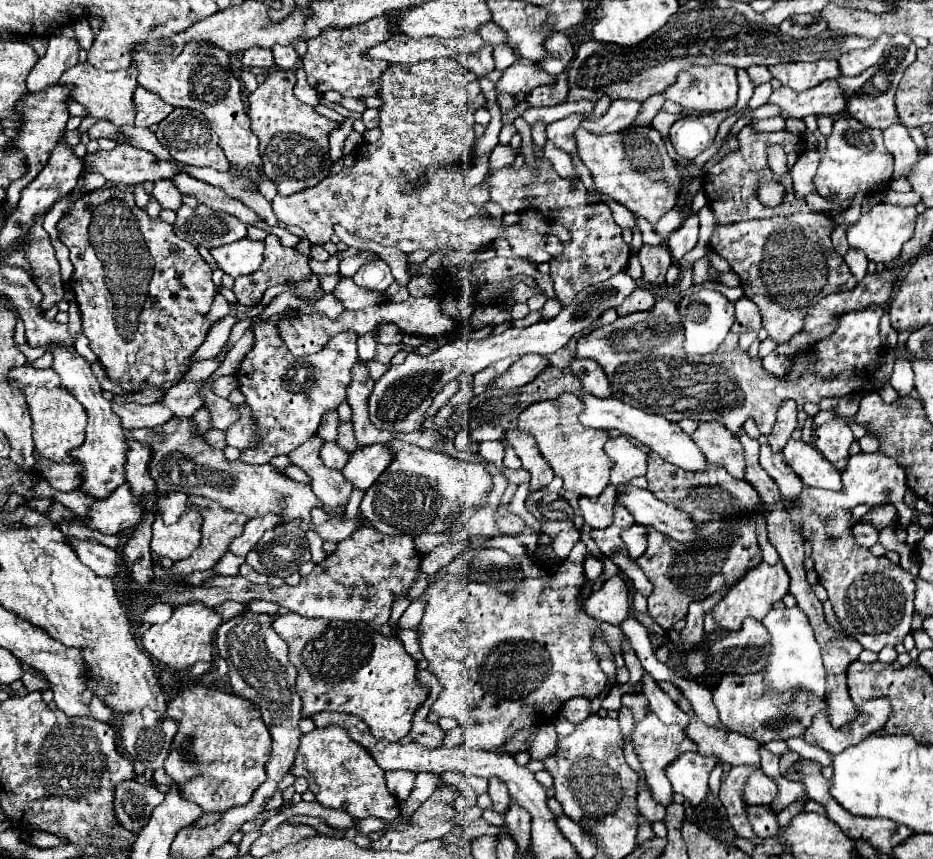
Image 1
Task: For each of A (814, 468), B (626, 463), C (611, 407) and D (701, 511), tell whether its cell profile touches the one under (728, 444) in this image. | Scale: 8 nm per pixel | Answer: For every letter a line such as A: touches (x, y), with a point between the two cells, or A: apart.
A: apart
B: apart
C: touches (699, 449)
D: touches (727, 470)

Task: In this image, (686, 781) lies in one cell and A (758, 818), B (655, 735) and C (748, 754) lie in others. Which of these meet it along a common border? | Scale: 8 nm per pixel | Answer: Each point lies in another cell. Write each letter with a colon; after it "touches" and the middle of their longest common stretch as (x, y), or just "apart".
A: apart
B: touches (668, 764)
C: touches (708, 755)

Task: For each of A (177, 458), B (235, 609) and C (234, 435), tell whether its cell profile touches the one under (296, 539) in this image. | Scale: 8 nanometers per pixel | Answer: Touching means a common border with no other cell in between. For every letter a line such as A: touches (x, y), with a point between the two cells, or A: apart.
A: touches (300, 523)
B: apart
C: apart

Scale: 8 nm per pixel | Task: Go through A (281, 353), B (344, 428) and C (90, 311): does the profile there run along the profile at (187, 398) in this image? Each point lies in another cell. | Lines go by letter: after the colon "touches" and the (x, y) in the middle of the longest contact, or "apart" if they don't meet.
A: apart
B: apart
C: touches (172, 386)

